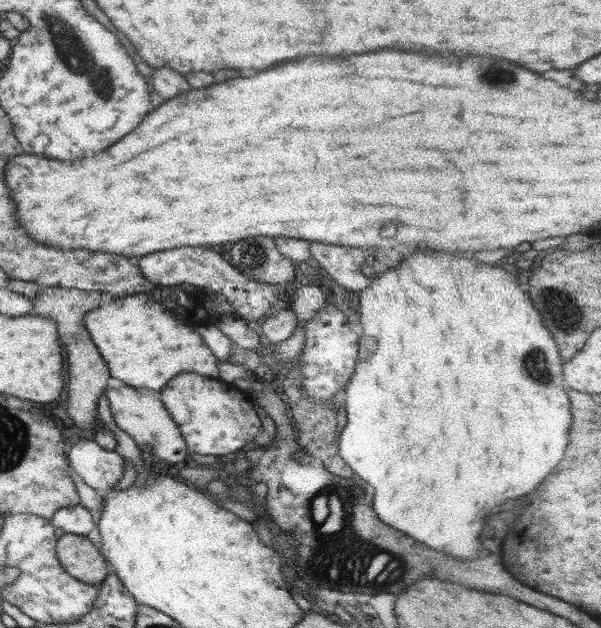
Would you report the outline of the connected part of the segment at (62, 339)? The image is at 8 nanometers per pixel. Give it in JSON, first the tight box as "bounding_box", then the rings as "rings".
{"bounding_box":[31,286,110,430],"rings":[[[39,286],[32,300],[31,314],[49,318],[54,321],[57,339],[66,350],[66,366],[68,366],[68,410],[66,414],[72,418],[72,426],[78,430],[98,430],[96,428],[96,404],[98,397],[104,392],[103,388],[110,374],[104,359],[98,354],[89,332],[84,326],[84,317],[88,311],[98,308],[100,292],[83,291],[80,289]]]}

